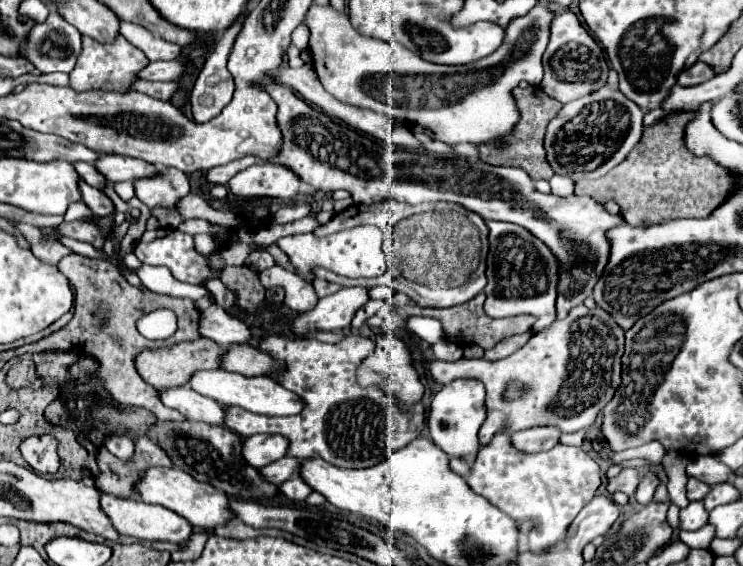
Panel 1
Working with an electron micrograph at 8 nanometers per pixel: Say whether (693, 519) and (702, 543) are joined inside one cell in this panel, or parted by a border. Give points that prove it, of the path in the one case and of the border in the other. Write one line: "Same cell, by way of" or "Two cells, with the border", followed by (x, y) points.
Two cells, with the border (680, 530), (692, 532), (698, 531), (699, 529), (706, 527), (708, 522)

